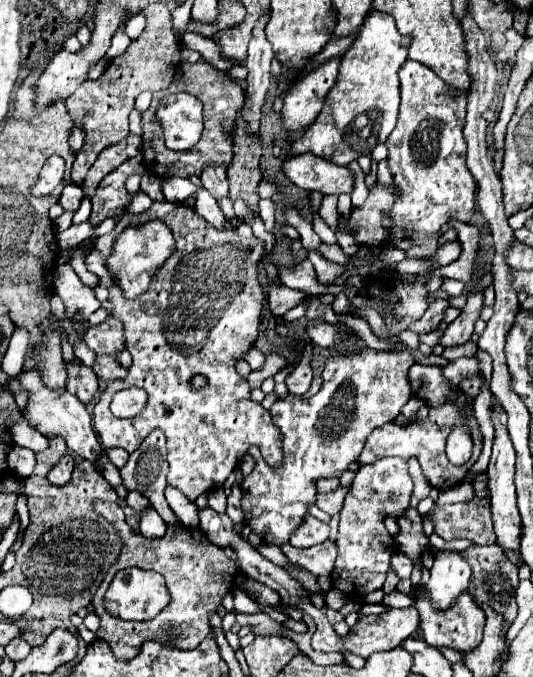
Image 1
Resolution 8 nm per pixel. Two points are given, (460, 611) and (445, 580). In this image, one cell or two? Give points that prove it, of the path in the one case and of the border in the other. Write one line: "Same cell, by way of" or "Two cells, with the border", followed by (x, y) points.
Two cells, with the border (423, 590), (428, 594), (434, 609), (440, 611), (451, 608), (457, 602), (457, 598), (467, 591)

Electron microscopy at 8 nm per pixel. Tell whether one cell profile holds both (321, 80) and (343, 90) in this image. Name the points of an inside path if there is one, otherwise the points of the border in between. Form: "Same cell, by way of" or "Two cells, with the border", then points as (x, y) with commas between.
Two cells, with the border (304, 130), (321, 113), (325, 98), (337, 79), (341, 57)

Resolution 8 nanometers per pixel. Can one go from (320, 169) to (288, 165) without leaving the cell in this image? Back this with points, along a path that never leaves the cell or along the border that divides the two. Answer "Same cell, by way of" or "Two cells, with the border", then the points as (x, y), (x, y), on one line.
Same cell, by way of (320, 164)

